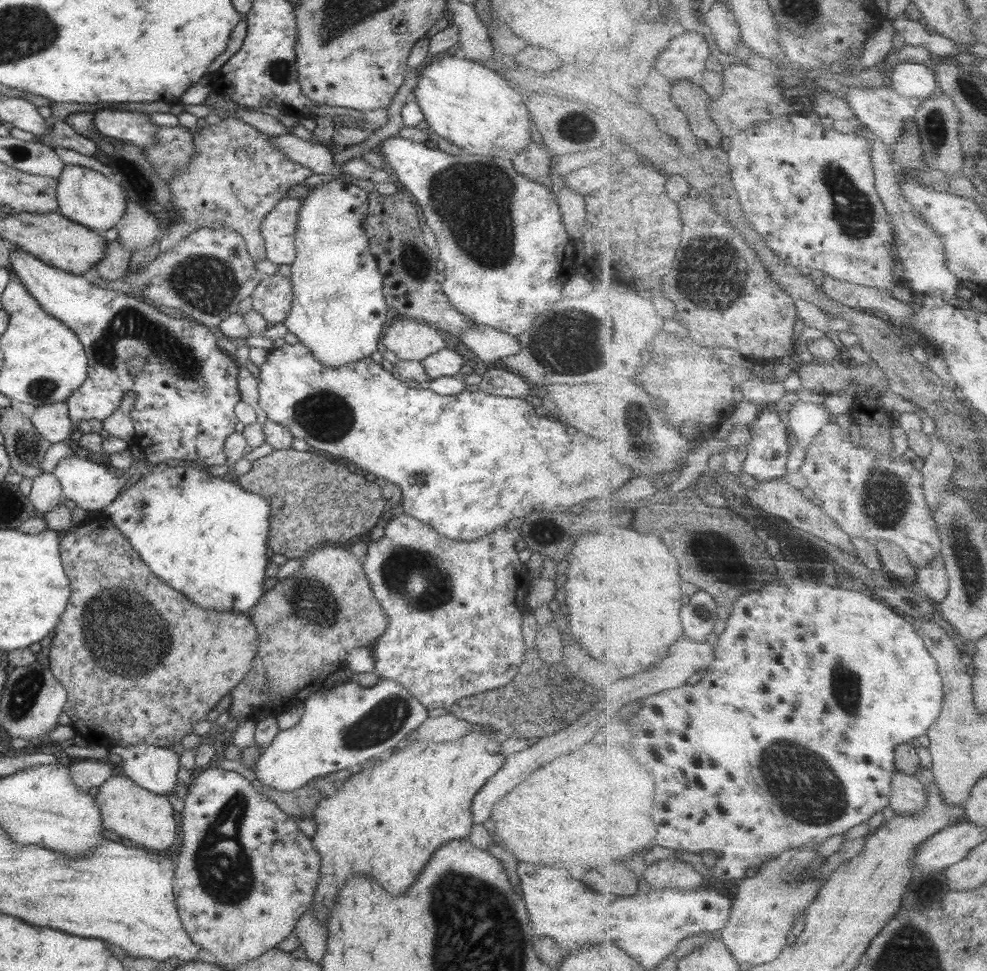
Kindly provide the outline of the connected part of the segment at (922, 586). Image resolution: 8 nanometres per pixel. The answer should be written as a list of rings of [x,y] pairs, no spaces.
[[[940,553],[929,566],[918,570],[915,587],[938,605],[948,596],[950,590],[949,579],[944,558]]]

